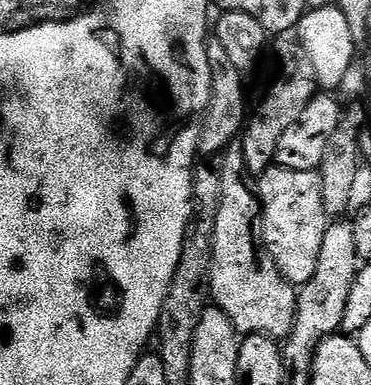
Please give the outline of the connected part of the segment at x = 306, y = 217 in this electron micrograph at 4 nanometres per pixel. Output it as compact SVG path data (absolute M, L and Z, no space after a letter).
M271 165L256 179L256 194L260 204L260 242L270 259L278 266L283 279L295 289L301 287L316 273L316 261L320 261L320 241L324 241L324 233L328 226L328 216L324 209L322 196L322 178L317 171L301 171Z

